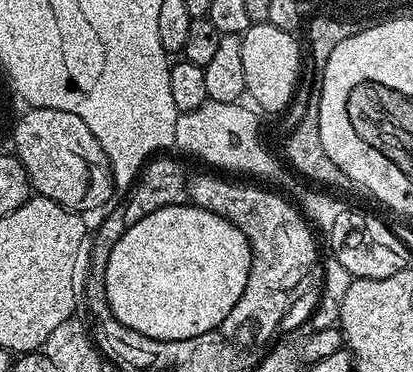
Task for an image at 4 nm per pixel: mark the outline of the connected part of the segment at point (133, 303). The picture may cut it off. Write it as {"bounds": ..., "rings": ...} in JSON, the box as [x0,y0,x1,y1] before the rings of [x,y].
{"bounds":[104,202,252,341],"rings":[[[187,202],[170,205],[168,208],[160,208],[144,217],[142,221],[138,221],[137,224],[130,225],[126,229],[126,233],[114,245],[114,249],[110,251],[108,257],[109,263],[105,265],[104,275],[106,277],[105,297],[108,298],[113,316],[122,325],[129,326],[130,329],[137,330],[138,333],[145,334],[146,337],[161,339],[162,341],[182,341],[183,338],[210,334],[220,328],[226,321],[230,309],[234,309],[234,305],[238,305],[238,297],[242,297],[242,293],[246,289],[246,281],[250,277],[250,269],[252,268],[252,254],[250,253],[250,245],[246,241],[246,233],[242,233],[242,229],[238,229],[238,225],[226,221],[207,206],[196,207]]]}

